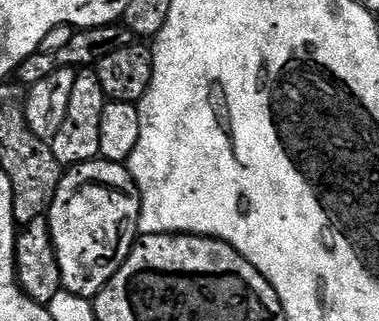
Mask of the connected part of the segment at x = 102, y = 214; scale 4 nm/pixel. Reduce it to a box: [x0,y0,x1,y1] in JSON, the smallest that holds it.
[46,158,140,299]

